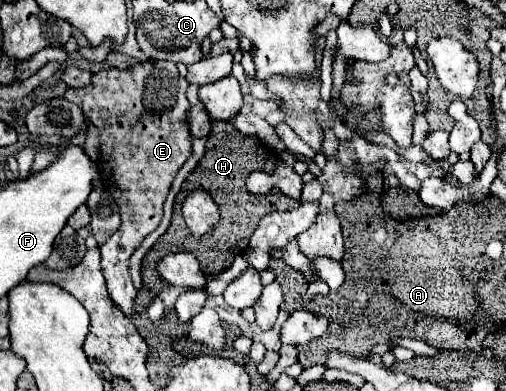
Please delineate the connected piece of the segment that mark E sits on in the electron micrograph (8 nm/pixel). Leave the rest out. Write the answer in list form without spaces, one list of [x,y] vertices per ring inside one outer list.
[[[145,61],[135,63],[123,71],[119,69],[101,69],[91,77],[91,85],[81,89],[67,89],[65,99],[79,105],[83,113],[89,117],[89,121],[97,127],[101,145],[99,145],[99,177],[103,187],[111,193],[119,207],[121,215],[121,227],[113,233],[113,237],[107,239],[105,245],[101,245],[101,265],[103,275],[107,281],[107,289],[111,299],[127,313],[135,313],[135,297],[137,289],[133,287],[131,275],[129,275],[129,259],[135,253],[135,249],[143,243],[143,239],[153,233],[163,217],[163,203],[171,189],[171,183],[179,171],[179,167],[189,159],[191,155],[191,135],[187,129],[187,109],[189,101],[185,97],[187,79],[179,75],[179,69],[175,63],[169,61]]]

